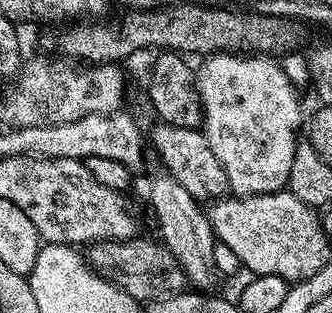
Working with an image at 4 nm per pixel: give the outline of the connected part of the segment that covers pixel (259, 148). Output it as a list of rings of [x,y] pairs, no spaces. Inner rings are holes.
[[[210,54],[203,59],[204,62],[200,67],[195,67],[194,81],[196,83],[196,94],[200,97],[200,109],[202,111],[202,133],[206,144],[210,148],[210,152],[214,152],[214,156],[218,156],[218,164],[222,164],[222,168],[226,172],[226,180],[228,181],[228,189],[233,195],[247,196],[249,194],[273,194],[275,190],[285,189],[288,185],[288,177],[290,176],[290,168],[294,162],[298,139],[296,139],[296,129],[301,129],[302,123],[306,118],[306,110],[300,107],[300,98],[296,95],[297,87],[287,79],[286,72],[283,71],[281,63],[272,56],[253,56],[251,54]]]

